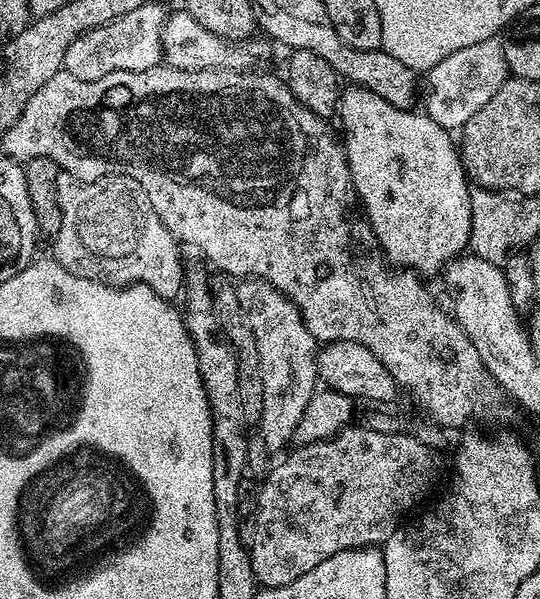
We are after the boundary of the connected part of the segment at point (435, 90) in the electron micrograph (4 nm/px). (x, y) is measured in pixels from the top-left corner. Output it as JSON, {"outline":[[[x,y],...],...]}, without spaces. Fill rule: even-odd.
{"outline":[[[496,36],[462,48],[427,71],[428,96],[424,106],[425,113],[446,129],[460,130],[476,112],[480,112],[484,105],[496,96],[496,92],[509,76],[502,43]]]}

